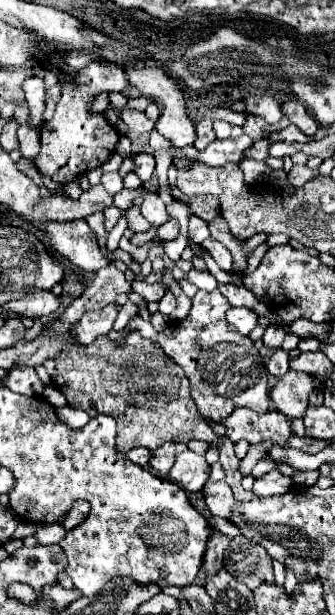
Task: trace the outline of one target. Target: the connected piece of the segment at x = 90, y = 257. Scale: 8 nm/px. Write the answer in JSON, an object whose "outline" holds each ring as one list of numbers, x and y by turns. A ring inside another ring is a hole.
{"outline":[[86,220,48,222,44,230,50,236,50,246,84,272,96,272,112,262,100,250,98,238]]}

